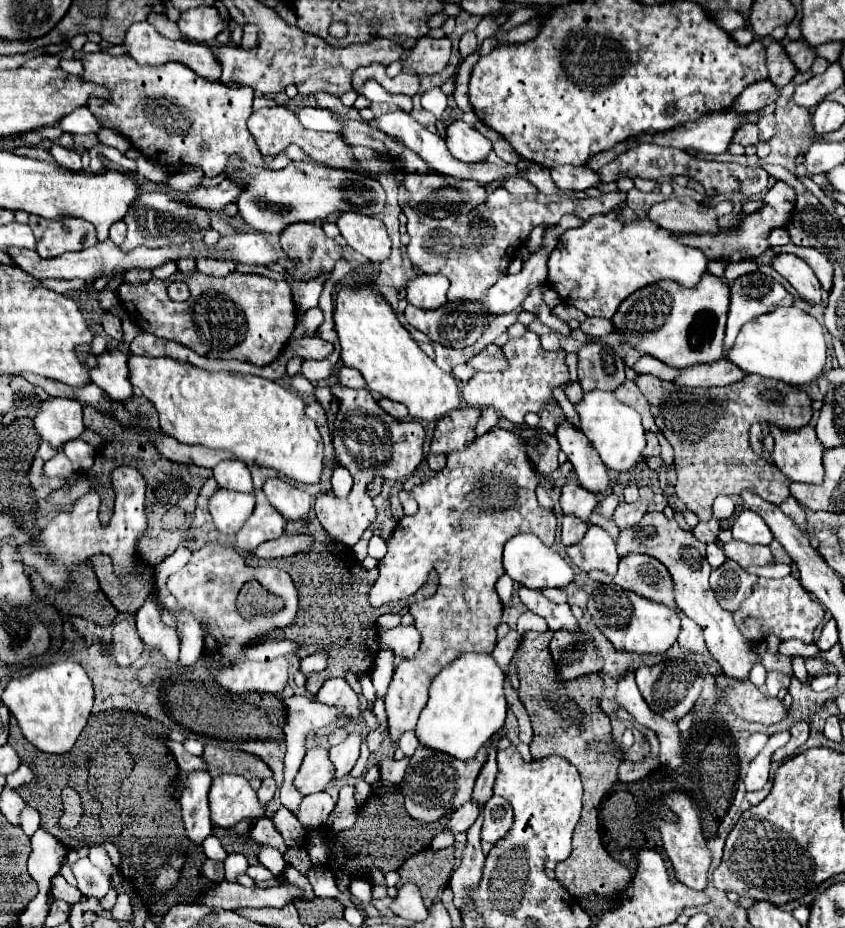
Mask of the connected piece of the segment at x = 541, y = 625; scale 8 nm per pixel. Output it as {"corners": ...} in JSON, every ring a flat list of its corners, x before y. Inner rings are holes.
{"corners":[[526,611,526,613,522,613,520,619,518,619,518,633,524,635,526,631,544,633,544,631,548,631,548,625,546,625,546,621,544,621,542,617,534,615,532,611]]}

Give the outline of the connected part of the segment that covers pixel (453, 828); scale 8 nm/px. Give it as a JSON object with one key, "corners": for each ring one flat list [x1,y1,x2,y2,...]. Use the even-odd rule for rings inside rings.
{"corners":[[472,803,462,805,456,813,452,813,452,817,450,817,446,829,448,829,452,835,458,835,458,833,466,831,466,829,476,821,476,817,478,817,476,805,472,805]]}

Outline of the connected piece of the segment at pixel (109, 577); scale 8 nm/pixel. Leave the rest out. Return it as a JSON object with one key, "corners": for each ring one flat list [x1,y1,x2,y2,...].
{"corners":[[96,555,90,559,92,569,98,577,100,589,112,601,120,613,136,613,146,597,152,593,152,567,144,563,136,575,116,575,112,559,108,555]]}

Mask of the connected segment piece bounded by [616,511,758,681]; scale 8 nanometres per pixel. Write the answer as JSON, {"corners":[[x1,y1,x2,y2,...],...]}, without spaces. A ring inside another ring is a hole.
{"corners":[[648,511,636,525,620,529,620,535,616,539,616,549,620,557,624,557,624,553,644,553,662,561,672,575,676,605,684,611,684,615,688,615,702,627,708,651,714,655,722,671,732,679,748,681,750,669,758,663,758,655,736,627,732,613,722,609,714,597,714,591,708,583,712,567,706,561,706,545,698,541,692,533,684,531,674,519,666,519,664,513]]}

